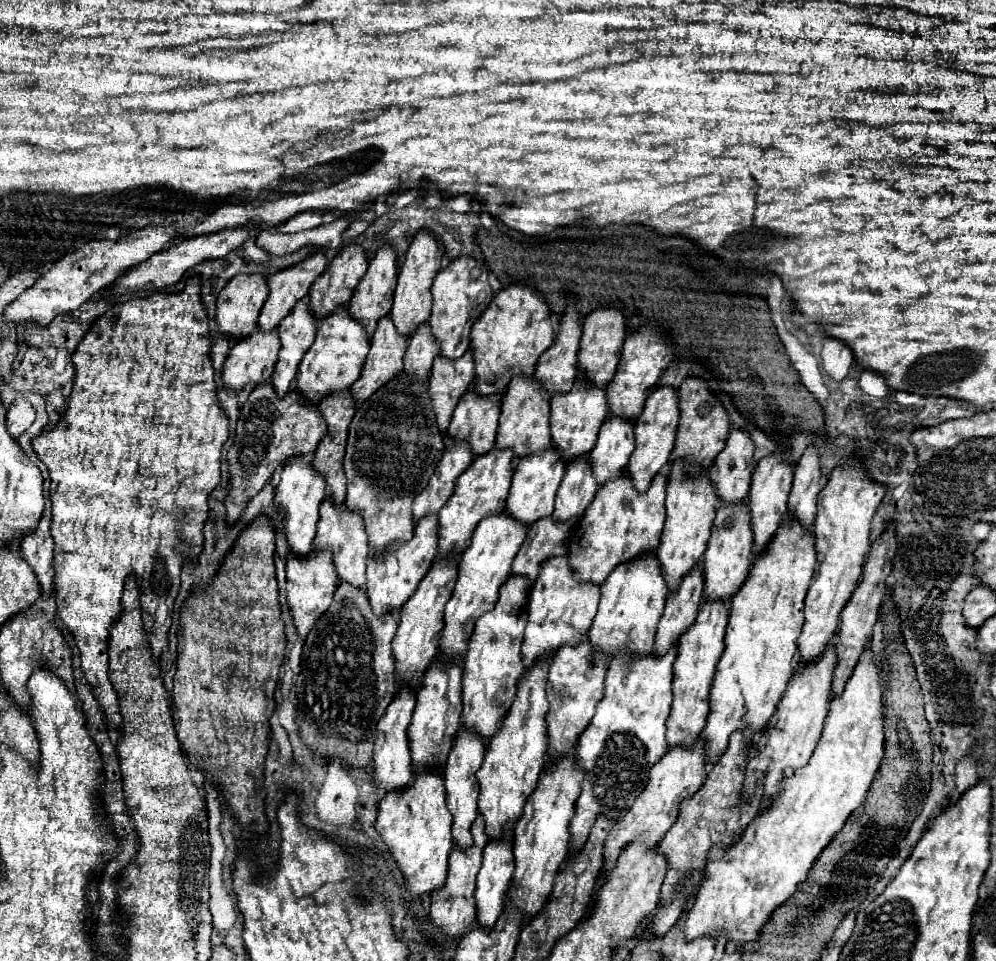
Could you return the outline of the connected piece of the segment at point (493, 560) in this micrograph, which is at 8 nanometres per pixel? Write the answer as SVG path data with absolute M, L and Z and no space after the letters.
M506 510L498 514L486 516L474 530L468 548L460 554L458 560L458 580L454 586L454 594L444 610L444 630L440 638L440 654L454 656L466 654L470 632L474 630L474 620L488 612L498 598L498 588L510 576L510 564L518 554L522 542L526 540L528 528L526 524L512 518Z

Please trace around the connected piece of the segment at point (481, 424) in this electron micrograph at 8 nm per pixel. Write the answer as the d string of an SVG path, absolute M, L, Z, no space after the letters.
M474 384L460 398L452 422L448 426L450 436L468 440L474 456L488 452L494 446L498 418L502 408L502 394L482 396L474 390Z

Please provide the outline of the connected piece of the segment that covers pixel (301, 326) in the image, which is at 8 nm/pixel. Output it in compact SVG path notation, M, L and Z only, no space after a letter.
M306 298L298 300L298 304L292 308L290 316L286 316L280 322L278 334L280 334L282 348L278 354L272 384L274 384L276 392L280 392L280 396L284 396L290 390L292 380L296 378L298 364L300 364L304 352L310 348L310 344L314 342L314 336L316 336L316 316L312 316L312 310L310 310Z

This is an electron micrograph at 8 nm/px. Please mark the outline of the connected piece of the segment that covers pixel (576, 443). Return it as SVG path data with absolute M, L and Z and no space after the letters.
M586 374L576 376L570 392L558 392L550 400L552 416L550 416L550 430L552 442L566 452L566 458L572 460L574 456L582 456L582 452L590 452L594 448L594 440L598 436L598 428L608 416L608 398L606 390L594 386Z

